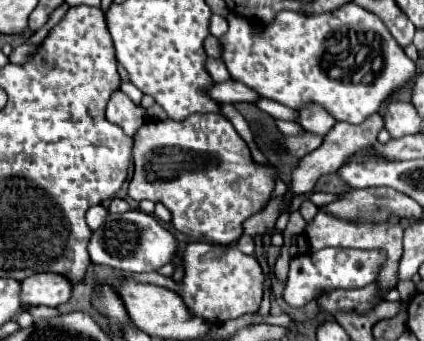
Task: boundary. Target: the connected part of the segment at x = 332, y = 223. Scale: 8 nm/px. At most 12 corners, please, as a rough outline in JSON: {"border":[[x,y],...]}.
{"border":[[318,212],[306,224],[310,250],[386,250],[376,284],[396,288],[402,224],[352,224]]}

